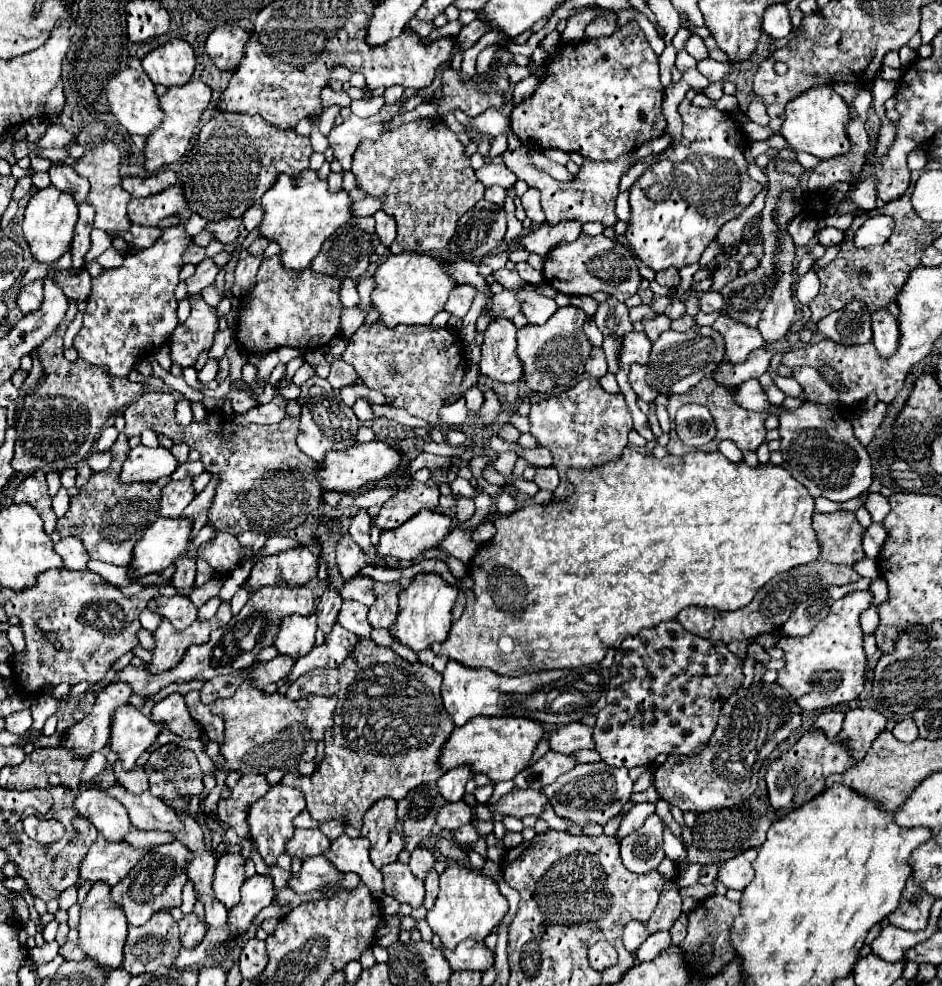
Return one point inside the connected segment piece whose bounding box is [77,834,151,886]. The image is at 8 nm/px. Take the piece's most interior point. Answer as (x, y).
(109, 861)

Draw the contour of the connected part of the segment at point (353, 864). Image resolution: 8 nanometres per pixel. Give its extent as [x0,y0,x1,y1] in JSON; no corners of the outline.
[327,834,383,898]

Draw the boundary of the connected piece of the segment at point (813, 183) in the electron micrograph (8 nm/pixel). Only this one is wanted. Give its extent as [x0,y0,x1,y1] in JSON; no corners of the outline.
[809,118,871,192]

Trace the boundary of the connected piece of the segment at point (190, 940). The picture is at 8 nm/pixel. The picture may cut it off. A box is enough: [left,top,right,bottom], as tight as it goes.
[179,912,207,948]

